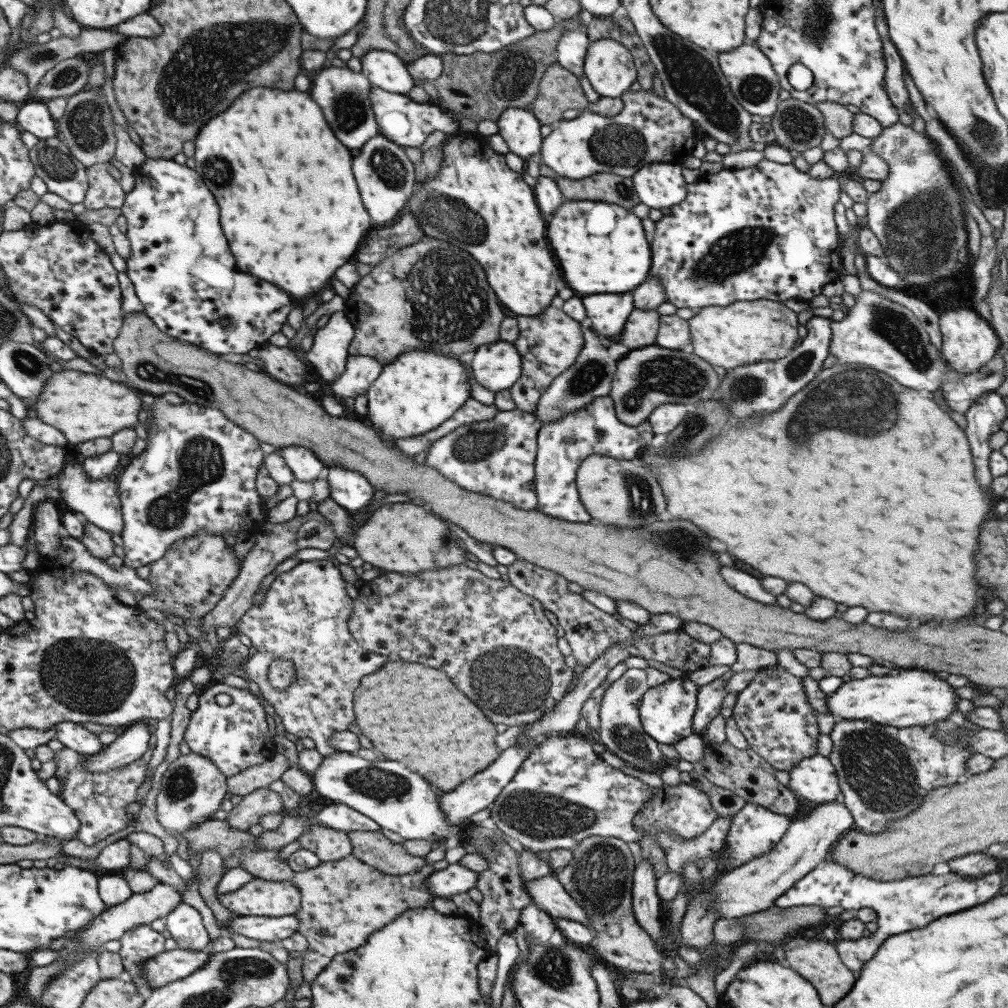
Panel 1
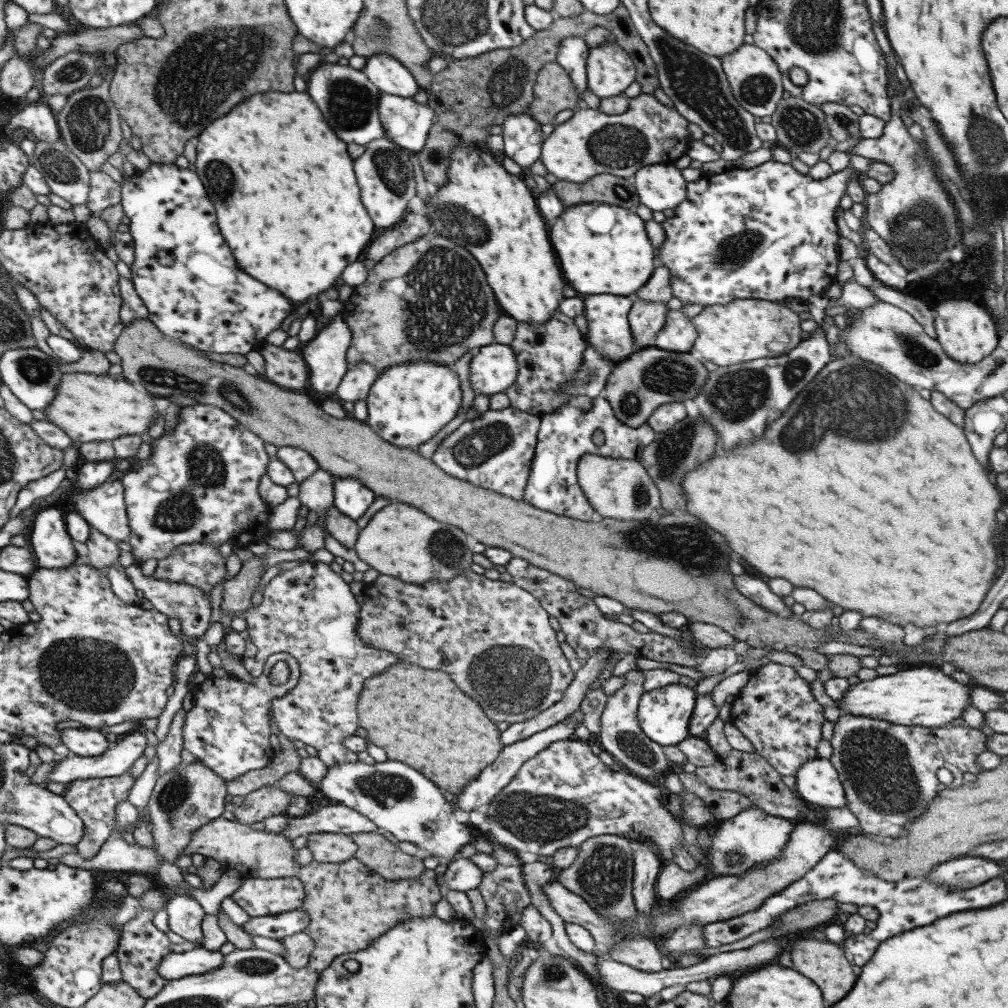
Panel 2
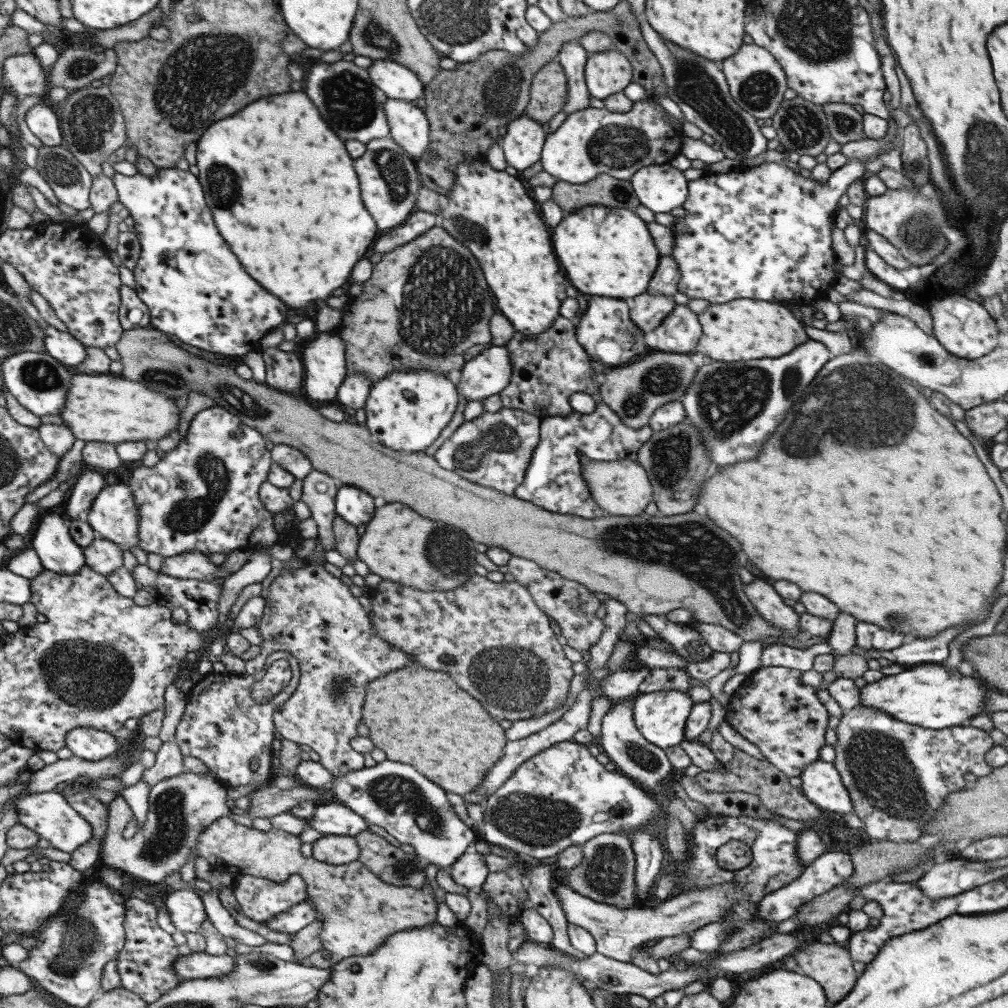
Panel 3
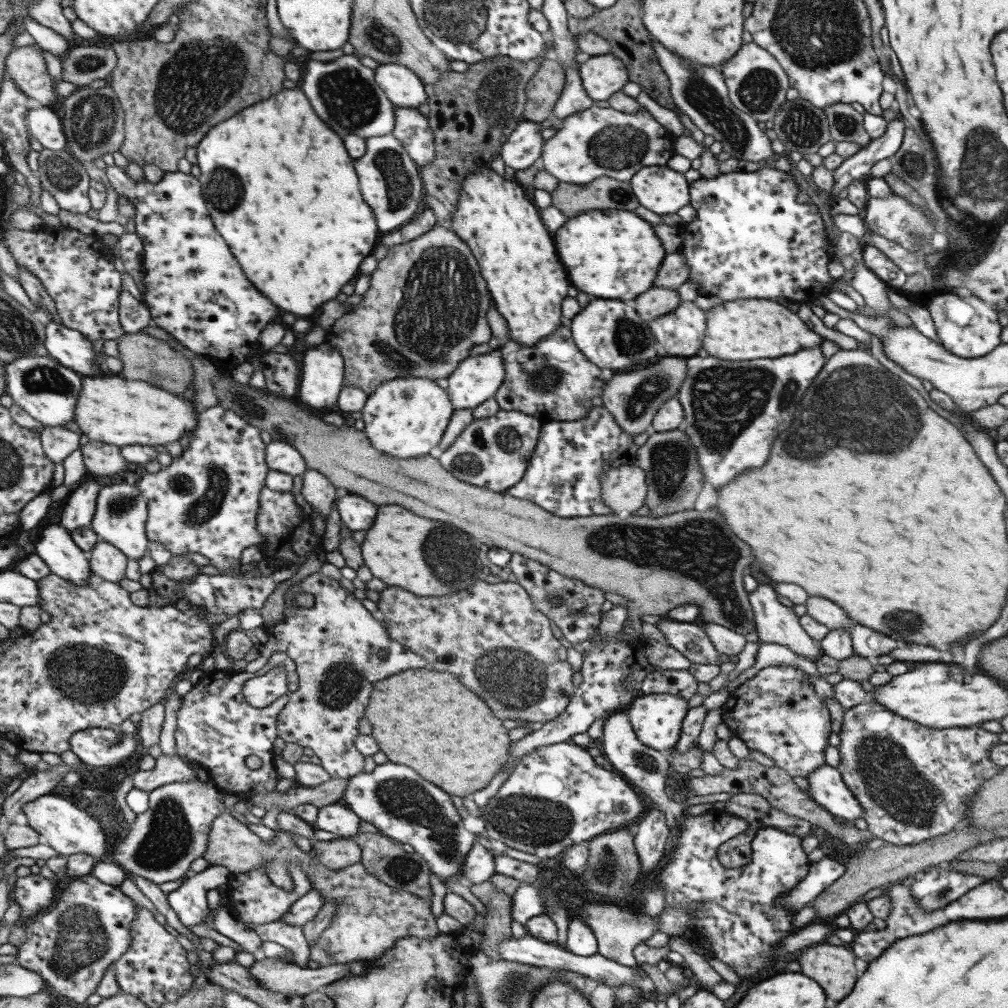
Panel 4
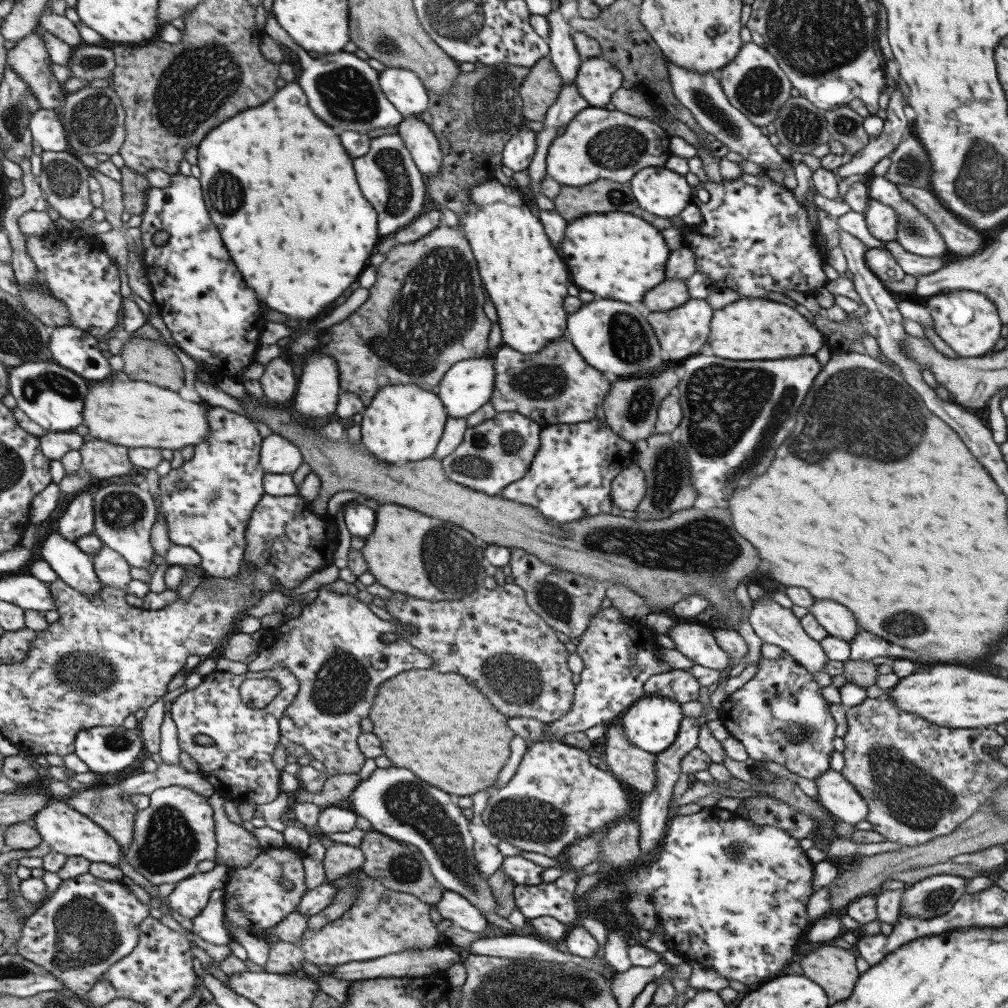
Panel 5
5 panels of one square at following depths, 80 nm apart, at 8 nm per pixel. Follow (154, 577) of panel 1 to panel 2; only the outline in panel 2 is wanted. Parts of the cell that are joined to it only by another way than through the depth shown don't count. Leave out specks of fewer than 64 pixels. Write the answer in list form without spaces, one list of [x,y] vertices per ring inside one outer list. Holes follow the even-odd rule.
[[[211,543],[176,546],[156,562],[153,577],[197,587],[209,597],[211,588],[221,583],[225,576],[225,559],[217,548]]]

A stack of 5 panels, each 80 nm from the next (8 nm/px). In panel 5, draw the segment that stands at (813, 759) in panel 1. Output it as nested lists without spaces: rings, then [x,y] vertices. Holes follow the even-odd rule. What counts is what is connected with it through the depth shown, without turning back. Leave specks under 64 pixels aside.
[[[827,769],[815,778],[819,804],[834,819],[855,826],[867,818],[867,805],[853,784],[836,770]]]

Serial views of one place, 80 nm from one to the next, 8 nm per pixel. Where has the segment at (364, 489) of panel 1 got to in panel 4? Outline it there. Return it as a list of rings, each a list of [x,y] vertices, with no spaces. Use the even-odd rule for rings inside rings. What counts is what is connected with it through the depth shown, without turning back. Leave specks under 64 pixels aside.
[[[341,491],[337,494],[335,508],[340,516],[341,524],[350,531],[367,530],[374,521],[376,505],[357,493]]]

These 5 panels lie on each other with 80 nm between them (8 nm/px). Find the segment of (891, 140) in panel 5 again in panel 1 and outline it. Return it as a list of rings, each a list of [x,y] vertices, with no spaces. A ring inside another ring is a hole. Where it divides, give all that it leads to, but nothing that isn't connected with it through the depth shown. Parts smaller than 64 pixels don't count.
[[[760,160],[749,168],[721,169],[715,174],[702,174],[694,183],[686,184],[685,198],[678,205],[670,206],[670,213],[654,222],[655,232],[651,238],[651,276],[658,278],[663,289],[665,300],[678,308],[699,310],[707,306],[727,306],[731,302],[747,300],[771,300],[783,303],[787,299],[798,299],[809,302],[810,299],[820,294],[821,287],[827,282],[838,279],[841,275],[842,265],[840,250],[841,237],[838,235],[833,222],[833,205],[838,201],[840,186],[836,179],[811,178],[807,173],[797,171],[791,163],[777,164],[770,160]]]

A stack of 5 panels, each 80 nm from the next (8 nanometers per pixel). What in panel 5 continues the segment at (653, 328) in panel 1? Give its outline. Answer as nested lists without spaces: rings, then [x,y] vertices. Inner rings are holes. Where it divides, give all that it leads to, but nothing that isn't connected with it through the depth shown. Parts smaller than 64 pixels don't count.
[[[667,278],[659,286],[655,286],[651,292],[643,294],[641,304],[645,306],[648,313],[663,312],[681,306],[690,300],[685,281],[682,278]]]

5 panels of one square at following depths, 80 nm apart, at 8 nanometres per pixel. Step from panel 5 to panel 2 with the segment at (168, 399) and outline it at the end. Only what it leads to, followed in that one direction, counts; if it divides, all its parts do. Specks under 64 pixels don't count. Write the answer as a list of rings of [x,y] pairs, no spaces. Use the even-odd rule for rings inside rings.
[[[63,374],[55,387],[55,394],[42,410],[47,421],[63,429],[71,443],[90,441],[113,441],[119,436],[141,434],[155,423],[157,409],[151,395],[139,390],[123,378],[109,378],[95,374]]]

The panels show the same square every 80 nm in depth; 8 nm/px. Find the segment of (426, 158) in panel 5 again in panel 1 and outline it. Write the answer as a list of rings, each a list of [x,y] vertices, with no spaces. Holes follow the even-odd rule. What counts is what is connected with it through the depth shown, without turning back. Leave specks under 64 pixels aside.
[[[371,87],[368,93],[379,134],[394,142],[397,146],[419,147],[423,144],[425,138],[435,130],[440,130],[444,134],[458,130],[458,126],[452,121],[452,118],[446,112],[441,111],[435,104],[413,102],[406,96],[387,92],[377,87]]]

